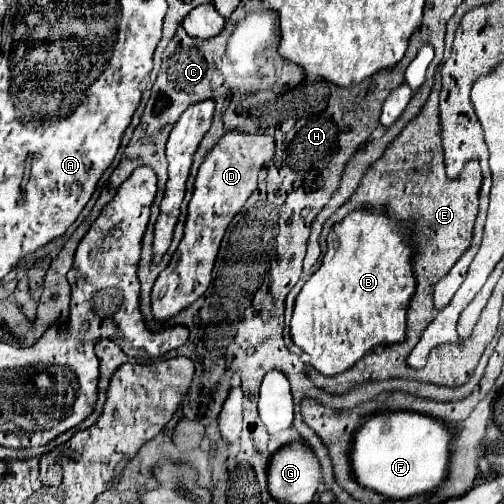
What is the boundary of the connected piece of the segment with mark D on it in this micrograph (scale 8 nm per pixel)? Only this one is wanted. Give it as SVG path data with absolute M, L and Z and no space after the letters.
M232 129L224 133L206 153L194 181L194 193L188 203L188 215L184 223L184 237L178 245L176 257L172 259L170 267L158 275L152 287L150 299L156 321L172 319L176 313L190 307L208 289L212 281L214 259L218 255L226 227L258 187L258 173L268 161L274 159L274 151L274 137Z

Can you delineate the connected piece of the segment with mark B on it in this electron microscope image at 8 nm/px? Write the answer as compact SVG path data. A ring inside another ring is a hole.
M356 211L356 213L350 213L344 221L340 221L328 235L328 251L322 259L322 265L320 269L306 281L306 285L302 287L300 295L296 297L296 303L294 303L294 313L292 313L292 323L290 323L290 335L292 335L292 341L308 355L310 359L310 365L320 371L322 375L338 375L346 369L350 369L358 359L362 359L370 349L374 349L376 345L394 345L394 343L400 343L404 341L404 331L406 331L406 311L408 311L408 305L410 305L410 297L416 289L416 279L414 279L414 273L412 273L412 249L406 245L406 239L404 239L404 223L400 227L400 223L388 215L374 215L374 213L366 213L366 211Z

